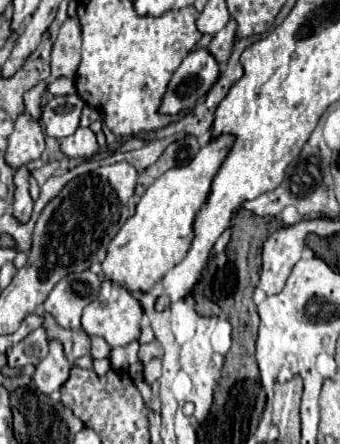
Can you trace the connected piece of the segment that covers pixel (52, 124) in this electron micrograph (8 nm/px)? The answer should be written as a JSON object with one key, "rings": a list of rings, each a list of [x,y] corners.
{"rings":[[[65,95],[65,97],[53,97],[41,113],[41,121],[47,129],[49,137],[63,139],[75,133],[79,127],[79,115],[83,109],[83,99],[79,95]]]}

